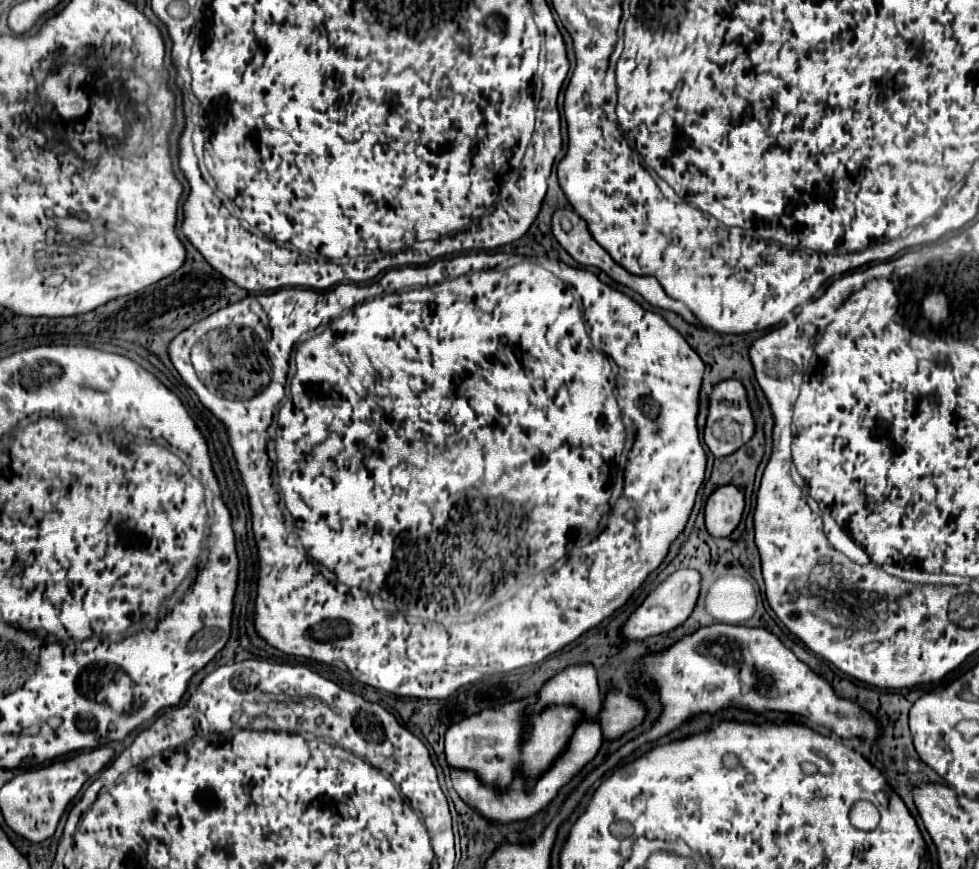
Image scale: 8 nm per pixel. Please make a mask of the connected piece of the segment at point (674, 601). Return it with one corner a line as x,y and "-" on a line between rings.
675,570
673,574
669,574
667,580
657,584
655,590
647,594
645,602
635,608
635,612
621,626
619,636
625,640
643,640
649,636
657,636
661,632
669,632
679,624
683,624
689,618
695,600
699,596
699,578
701,578
699,572
695,570

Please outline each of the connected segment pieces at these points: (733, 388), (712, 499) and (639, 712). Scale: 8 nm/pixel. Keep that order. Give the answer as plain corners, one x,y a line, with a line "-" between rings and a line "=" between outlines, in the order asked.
723,380
711,386
711,394
709,394
709,412
707,412
707,422
705,422
705,430
703,430
703,438
707,448
713,452
713,456
727,456
733,454
739,446
743,446
745,442
749,442
749,438
753,436
755,430
755,422
747,404
747,396
745,396
745,388
739,380
=
725,484
713,490
705,502
705,526
709,534
729,536
739,524
743,508
743,492
737,486
=
609,692
603,710
599,714
599,722
603,726
603,736
607,740
619,738
623,732
639,724
645,716
641,702
633,700
631,696
621,696
617,692

